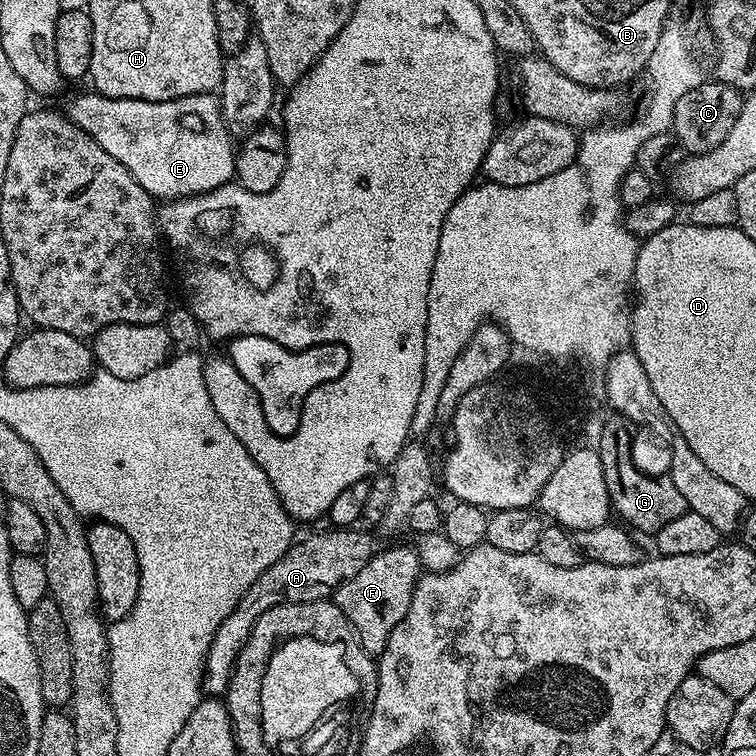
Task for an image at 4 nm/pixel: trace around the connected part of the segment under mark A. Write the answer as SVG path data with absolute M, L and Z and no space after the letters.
M333 527L332 532L316 532L313 536L297 539L270 566L270 570L262 570L258 574L258 582L242 594L238 606L222 618L222 626L214 630L214 638L210 642L210 650L204 659L204 675L202 677L202 688L209 697L220 698L227 693L228 683L232 677L232 671L236 665L238 654L242 646L250 638L252 628L274 606L283 604L301 604L302 602L314 602L315 600L329 599L335 593L339 584L354 578L362 566L370 562L372 556L377 555L376 540L368 532L359 532L359 527L350 528Z

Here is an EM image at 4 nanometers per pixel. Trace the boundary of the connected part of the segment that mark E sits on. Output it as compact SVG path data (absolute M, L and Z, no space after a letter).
M95 90L80 92L68 100L66 114L110 158L118 158L126 170L160 202L197 196L233 183L236 152L233 137L224 127L224 115L215 95L203 92L162 102L115 100Z

